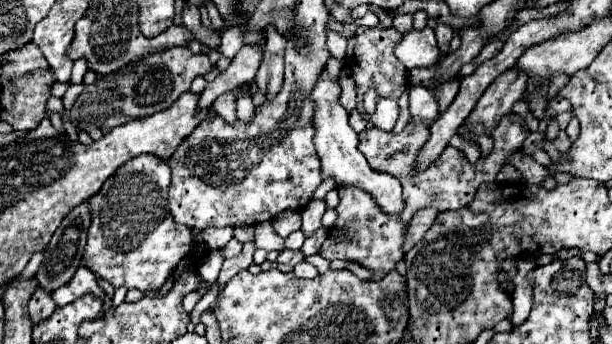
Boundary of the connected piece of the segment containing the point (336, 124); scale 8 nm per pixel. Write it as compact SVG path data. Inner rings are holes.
M323 72L323 78L319 78L319 82L315 84L313 92L311 92L311 98L313 102L317 104L315 108L315 138L313 138L313 144L317 148L317 154L319 154L319 160L321 160L321 180L327 180L327 178L335 178L335 184L337 188L339 186L353 186L353 188L359 188L359 190L365 190L367 194L371 194L371 198L379 204L379 208L385 212L385 214L395 214L399 216L405 208L405 202L401 198L401 184L395 176L391 174L385 174L385 172L377 172L377 170L371 170L369 162L365 160L365 156L359 152L357 144L359 144L359 136L357 132L349 126L349 114L345 112L343 106L339 106L337 98L339 98L339 82L331 82L327 72Z

